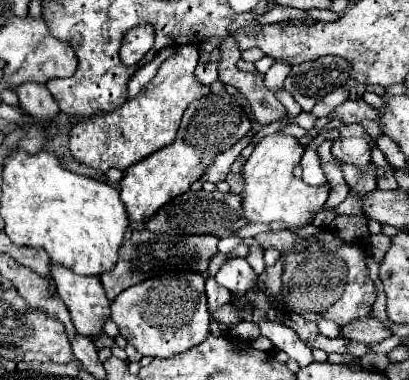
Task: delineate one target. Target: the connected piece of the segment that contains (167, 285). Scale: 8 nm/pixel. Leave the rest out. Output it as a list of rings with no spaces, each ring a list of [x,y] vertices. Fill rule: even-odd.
[[[179,273],[173,277],[167,275],[167,279],[147,279],[137,287],[129,287],[111,303],[111,321],[141,355],[167,359],[183,353],[203,343],[209,335],[205,277]]]

